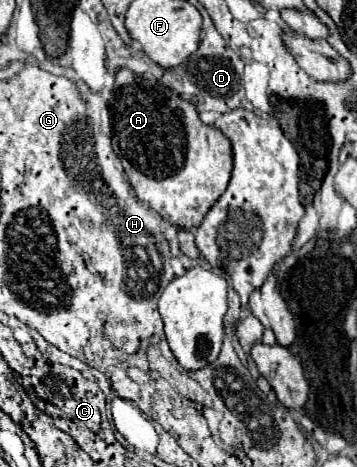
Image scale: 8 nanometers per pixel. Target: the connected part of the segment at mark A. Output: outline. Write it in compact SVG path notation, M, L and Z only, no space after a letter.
M123 68L117 72L111 104L111 122L113 122L113 144L123 160L123 168L129 176L129 182L137 194L137 200L149 202L149 206L159 212L165 220L181 226L195 228L209 212L209 204L225 192L231 170L233 170L233 150L227 136L213 126L201 122L195 106L183 100L173 90L153 84L141 76L135 76L131 70Z

